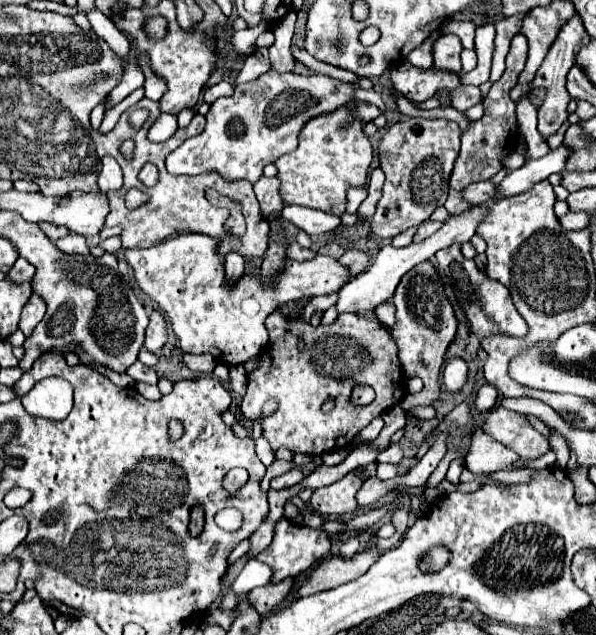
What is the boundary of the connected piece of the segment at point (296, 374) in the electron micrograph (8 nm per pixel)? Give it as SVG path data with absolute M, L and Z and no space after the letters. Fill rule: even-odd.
M275 309L265 319L265 327L269 331L269 345L257 357L255 369L247 373L249 387L241 403L241 413L245 419L257 421L263 401L269 397L279 401L277 413L261 419L263 437L269 441L273 451L287 447L291 453L307 453L315 457L337 447L347 447L377 415L401 401L401 363L397 357L397 345L391 333L377 319L367 319L357 313L339 313L333 325L311 327L303 317L289 321L281 309ZM299 339L305 343L303 349L297 347ZM317 363L323 365L323 371ZM347 367L359 367L359 371L347 371ZM355 385L369 385L377 393L377 399L359 411L349 403L349 395ZM327 397L335 399L335 407L329 413L321 409Z

